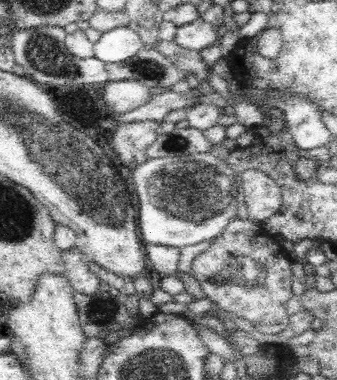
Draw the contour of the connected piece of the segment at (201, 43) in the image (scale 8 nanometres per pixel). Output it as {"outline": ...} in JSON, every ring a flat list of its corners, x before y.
{"outline":[[200,17,193,23,178,26,173,41,188,50,201,51,214,44,217,39,216,28]]}

